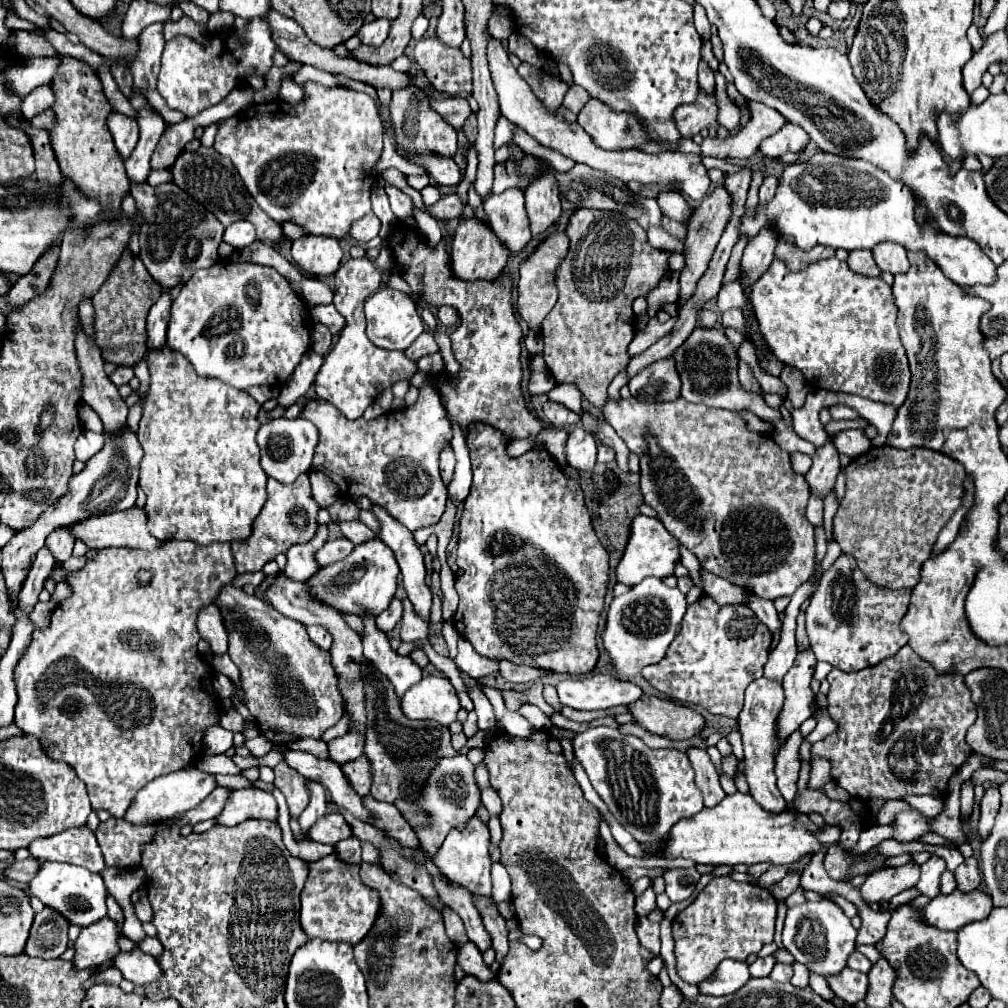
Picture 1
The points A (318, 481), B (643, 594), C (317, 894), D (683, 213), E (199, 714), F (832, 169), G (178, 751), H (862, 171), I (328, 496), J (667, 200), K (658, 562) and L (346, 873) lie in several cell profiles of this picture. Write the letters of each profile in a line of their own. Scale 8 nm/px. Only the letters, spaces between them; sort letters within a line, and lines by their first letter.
A I
B
C L
D J
E G
F H
K

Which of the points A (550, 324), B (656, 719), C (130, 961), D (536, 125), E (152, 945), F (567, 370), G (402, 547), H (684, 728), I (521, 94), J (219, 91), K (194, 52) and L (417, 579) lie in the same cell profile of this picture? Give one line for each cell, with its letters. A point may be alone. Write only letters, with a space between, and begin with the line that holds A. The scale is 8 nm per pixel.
A F
B H
C
D I
E
G L
J K

